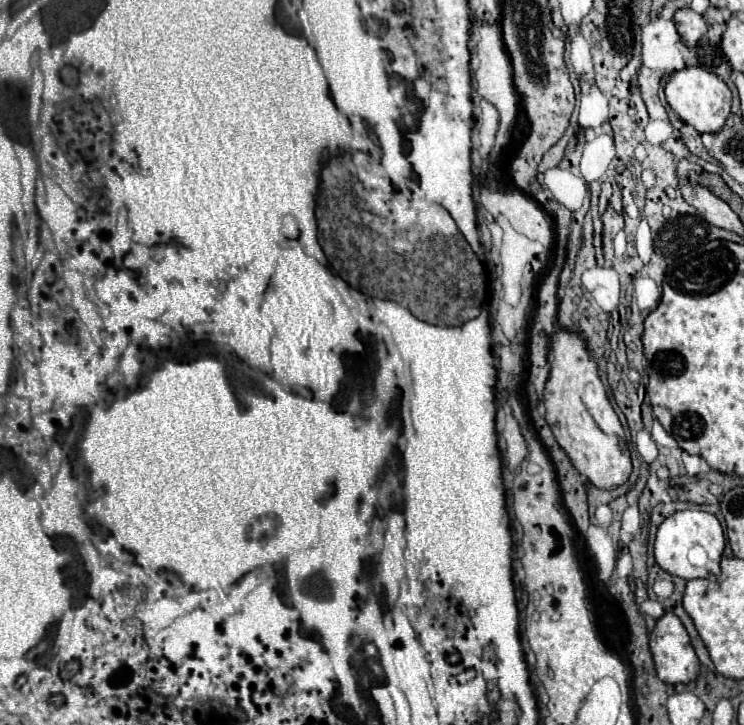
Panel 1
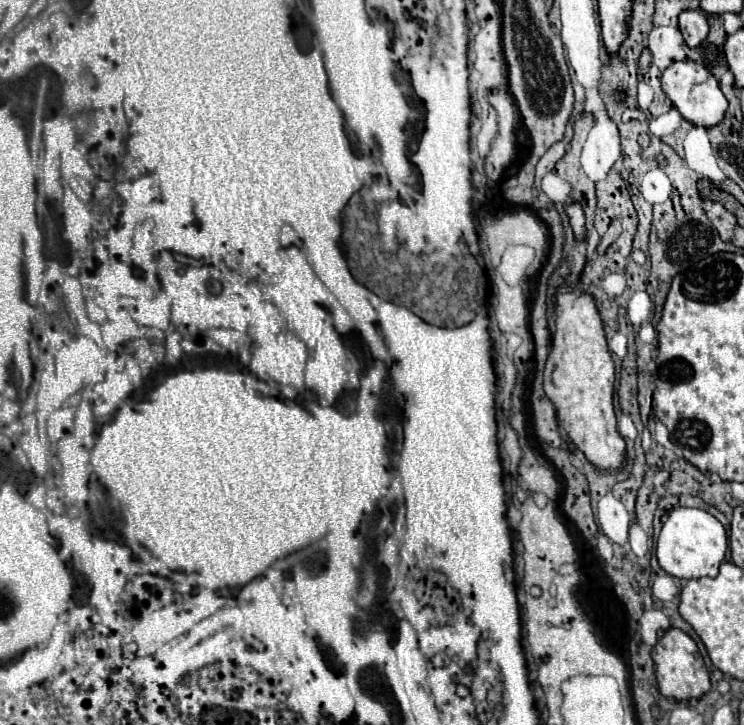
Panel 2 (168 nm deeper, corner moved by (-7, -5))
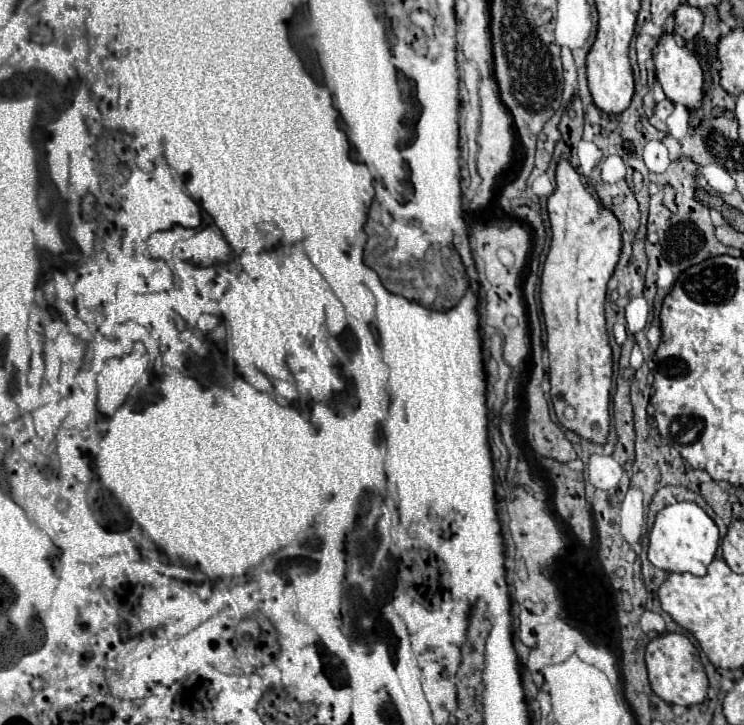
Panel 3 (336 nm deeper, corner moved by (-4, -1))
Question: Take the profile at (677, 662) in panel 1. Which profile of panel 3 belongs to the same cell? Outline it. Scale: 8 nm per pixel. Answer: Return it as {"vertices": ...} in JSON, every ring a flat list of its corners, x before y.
{"vertices":[[663,633,647,645,645,663,653,691,669,705,695,705,707,697,707,675,699,669,699,653,695,645,681,633]]}

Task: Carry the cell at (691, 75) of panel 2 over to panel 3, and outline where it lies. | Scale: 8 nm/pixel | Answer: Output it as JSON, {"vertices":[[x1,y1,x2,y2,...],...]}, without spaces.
{"vertices":[[661,35,655,49,655,73,669,101,699,109,703,105,703,69,697,57,679,47,673,35]]}

